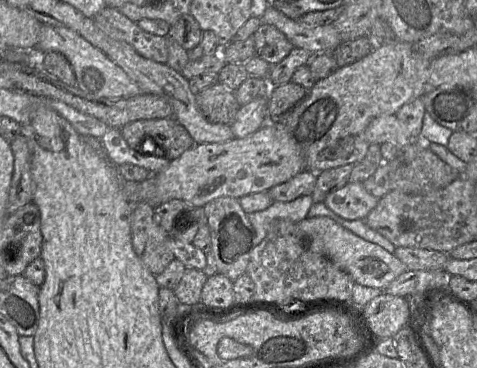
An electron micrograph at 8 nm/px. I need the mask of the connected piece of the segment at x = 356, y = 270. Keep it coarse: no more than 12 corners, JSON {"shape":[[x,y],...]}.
{"shape":[[329,217],[297,227],[357,284],[384,290],[408,270]]}

